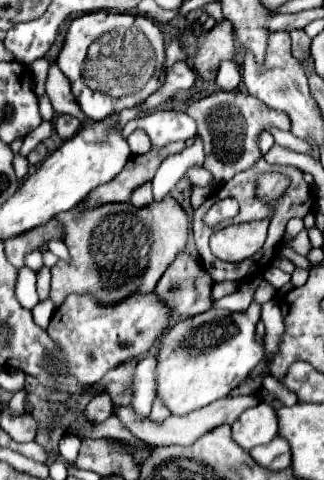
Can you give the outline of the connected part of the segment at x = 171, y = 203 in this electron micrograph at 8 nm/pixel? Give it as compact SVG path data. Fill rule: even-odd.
M172 196L160 202L154 200L144 208L136 208L130 202L94 208L76 206L60 212L56 220L64 228L70 260L58 260L52 268L50 300L54 306L60 306L68 294L92 294L102 304L118 304L138 292L150 294L164 268L168 268L176 254L184 252L190 234L190 220Z

